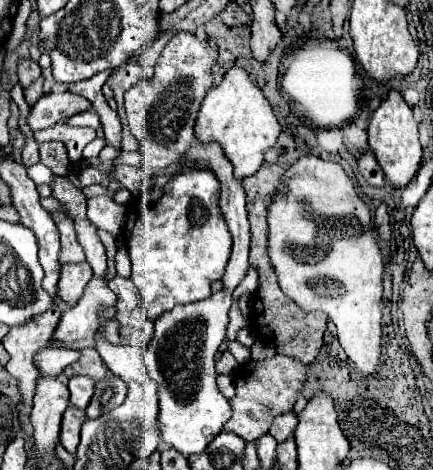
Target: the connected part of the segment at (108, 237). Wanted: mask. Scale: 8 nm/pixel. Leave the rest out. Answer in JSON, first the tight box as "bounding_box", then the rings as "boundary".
{"bounding_box":[97,230,116,281],"boundary":[[[103,230],[97,231],[100,241],[102,241],[102,245],[104,245],[106,249],[107,255],[107,273],[106,273],[106,280],[109,281],[116,276],[116,269],[115,269],[115,257],[116,257],[116,239],[115,237]]]}

